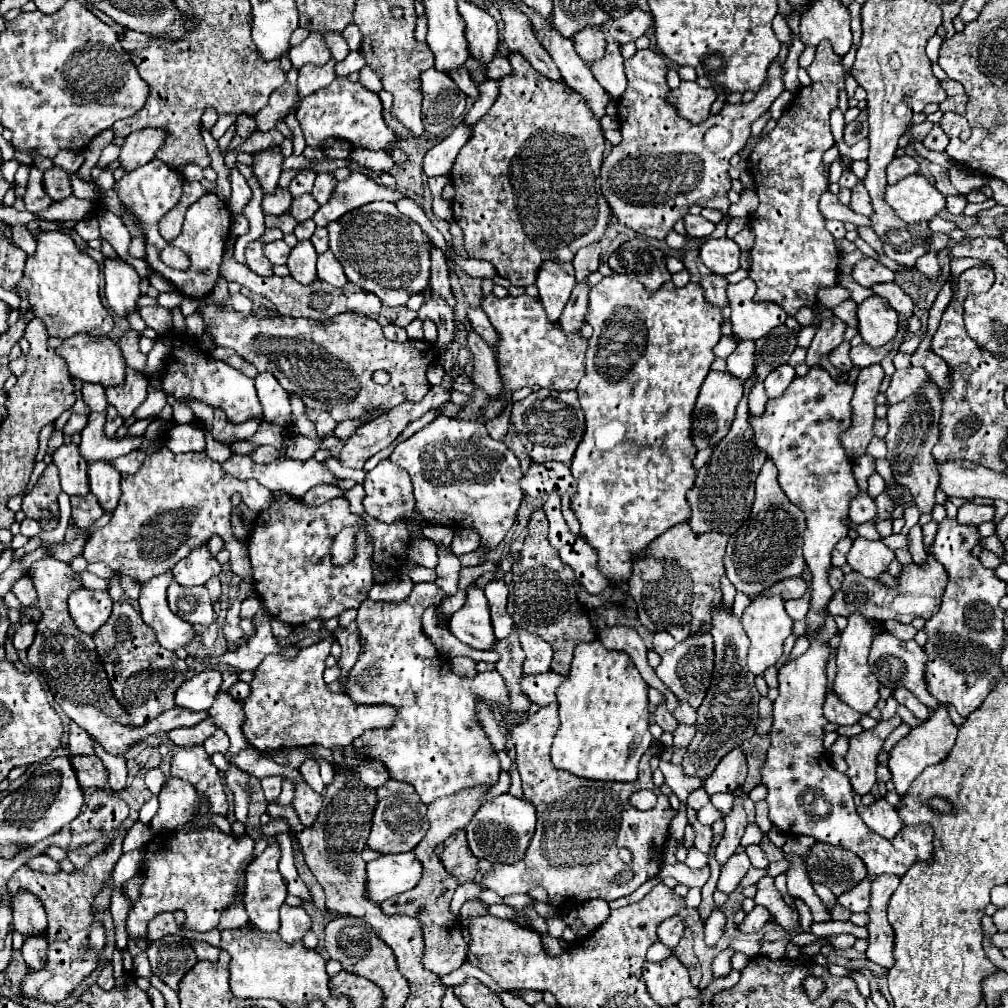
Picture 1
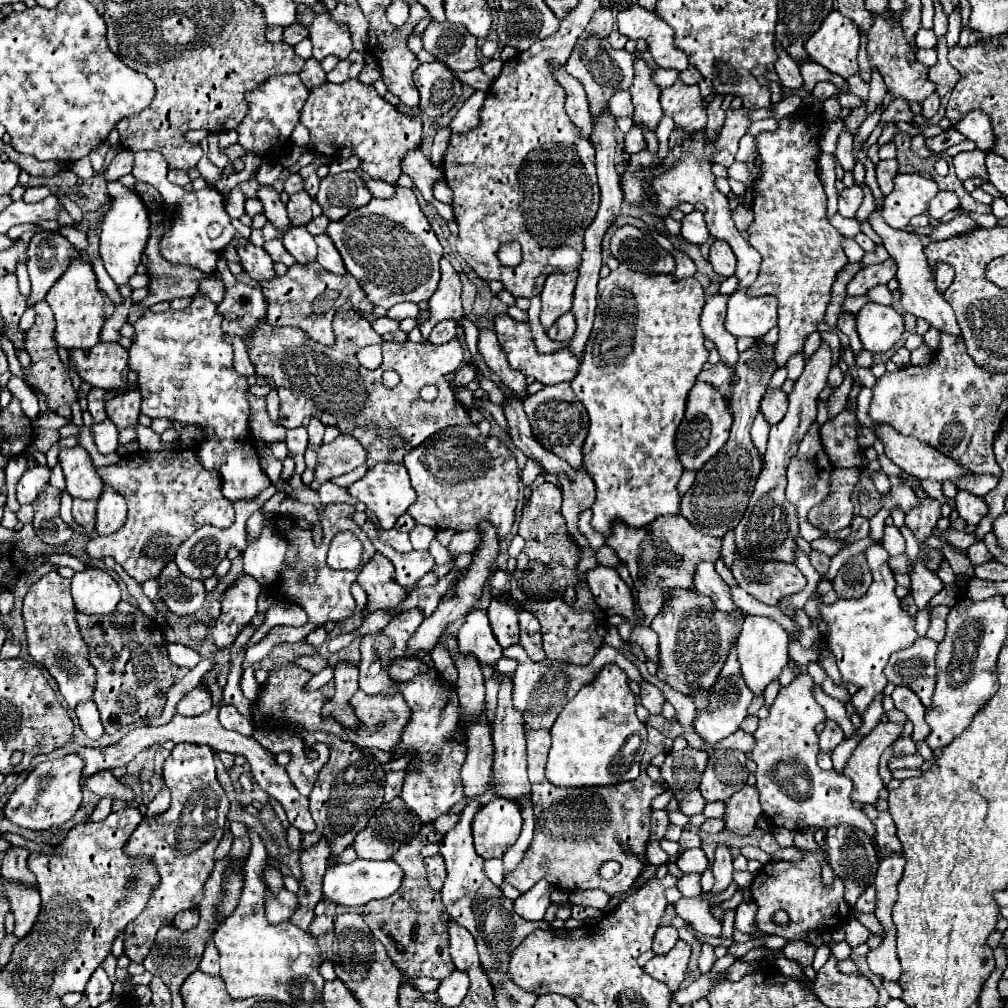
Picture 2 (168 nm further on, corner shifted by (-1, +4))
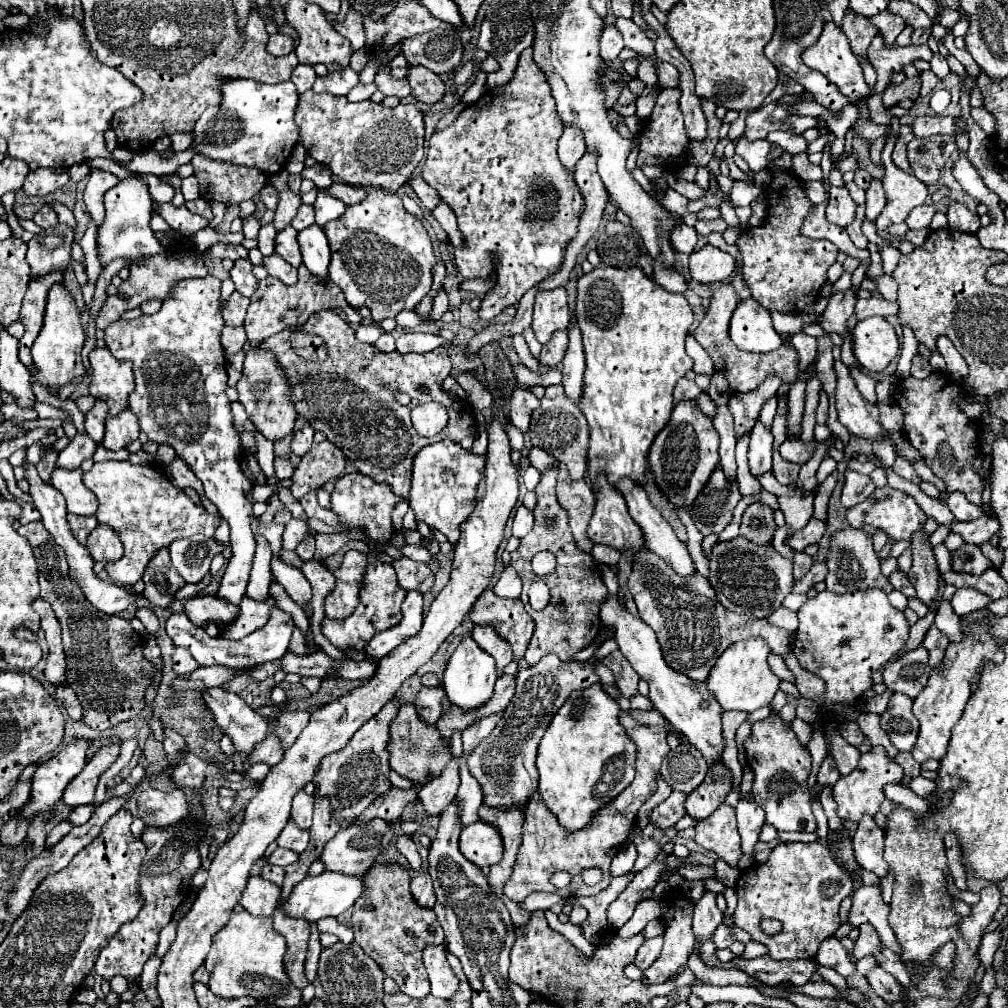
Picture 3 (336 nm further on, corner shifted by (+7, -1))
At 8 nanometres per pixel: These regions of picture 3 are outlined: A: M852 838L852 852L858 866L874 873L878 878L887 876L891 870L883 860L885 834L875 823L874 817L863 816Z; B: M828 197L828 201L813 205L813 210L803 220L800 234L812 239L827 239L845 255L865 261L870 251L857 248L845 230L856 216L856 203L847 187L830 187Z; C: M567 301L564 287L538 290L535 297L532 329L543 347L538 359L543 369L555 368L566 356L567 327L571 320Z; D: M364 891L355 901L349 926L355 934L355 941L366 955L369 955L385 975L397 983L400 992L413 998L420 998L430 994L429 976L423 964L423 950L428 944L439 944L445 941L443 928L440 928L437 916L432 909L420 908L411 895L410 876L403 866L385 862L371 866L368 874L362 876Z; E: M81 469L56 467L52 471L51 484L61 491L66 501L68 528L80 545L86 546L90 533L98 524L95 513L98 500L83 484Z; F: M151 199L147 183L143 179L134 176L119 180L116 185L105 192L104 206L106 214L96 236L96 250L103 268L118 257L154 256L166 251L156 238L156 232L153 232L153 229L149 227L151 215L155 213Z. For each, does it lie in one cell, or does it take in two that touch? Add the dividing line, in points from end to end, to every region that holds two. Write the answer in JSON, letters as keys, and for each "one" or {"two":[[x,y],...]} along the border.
{"A":"one","B":{"two":[[828,201],[824,217],[829,222],[840,225],[844,229]]},"C":{"two":[[566,330],[558,330],[542,345]]},"D":"one","E":{"two":[[68,513],[72,512],[82,516],[92,514],[94,516]]},"F":"one"}

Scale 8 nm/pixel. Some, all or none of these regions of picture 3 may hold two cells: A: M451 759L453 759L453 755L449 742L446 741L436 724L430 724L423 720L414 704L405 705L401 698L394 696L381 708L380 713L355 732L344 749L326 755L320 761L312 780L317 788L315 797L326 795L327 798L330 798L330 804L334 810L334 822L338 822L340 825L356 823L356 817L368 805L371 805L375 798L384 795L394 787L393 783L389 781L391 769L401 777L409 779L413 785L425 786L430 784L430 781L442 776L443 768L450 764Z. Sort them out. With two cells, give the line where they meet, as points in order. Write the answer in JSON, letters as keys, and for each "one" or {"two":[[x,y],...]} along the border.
{"A":{"two":[[404,704],[389,725],[389,765],[392,768]]}}

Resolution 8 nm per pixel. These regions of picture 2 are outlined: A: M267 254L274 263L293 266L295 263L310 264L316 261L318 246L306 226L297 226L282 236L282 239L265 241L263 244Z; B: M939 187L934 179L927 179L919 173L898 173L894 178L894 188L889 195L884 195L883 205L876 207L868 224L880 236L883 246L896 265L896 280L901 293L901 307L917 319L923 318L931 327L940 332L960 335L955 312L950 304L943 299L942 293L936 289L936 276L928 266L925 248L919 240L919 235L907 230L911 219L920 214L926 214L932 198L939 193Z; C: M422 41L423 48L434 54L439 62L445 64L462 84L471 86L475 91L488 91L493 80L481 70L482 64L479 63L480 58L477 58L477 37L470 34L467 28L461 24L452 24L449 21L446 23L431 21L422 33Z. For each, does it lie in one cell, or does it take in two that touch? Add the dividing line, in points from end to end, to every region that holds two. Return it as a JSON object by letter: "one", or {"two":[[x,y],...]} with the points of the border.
{"A":{"two":[[282,239],[286,251],[296,262]]},"B":{"two":[[882,205],[881,214],[884,220],[893,227],[905,229]]},"C":{"two":[[480,67],[464,71],[452,71]]}}

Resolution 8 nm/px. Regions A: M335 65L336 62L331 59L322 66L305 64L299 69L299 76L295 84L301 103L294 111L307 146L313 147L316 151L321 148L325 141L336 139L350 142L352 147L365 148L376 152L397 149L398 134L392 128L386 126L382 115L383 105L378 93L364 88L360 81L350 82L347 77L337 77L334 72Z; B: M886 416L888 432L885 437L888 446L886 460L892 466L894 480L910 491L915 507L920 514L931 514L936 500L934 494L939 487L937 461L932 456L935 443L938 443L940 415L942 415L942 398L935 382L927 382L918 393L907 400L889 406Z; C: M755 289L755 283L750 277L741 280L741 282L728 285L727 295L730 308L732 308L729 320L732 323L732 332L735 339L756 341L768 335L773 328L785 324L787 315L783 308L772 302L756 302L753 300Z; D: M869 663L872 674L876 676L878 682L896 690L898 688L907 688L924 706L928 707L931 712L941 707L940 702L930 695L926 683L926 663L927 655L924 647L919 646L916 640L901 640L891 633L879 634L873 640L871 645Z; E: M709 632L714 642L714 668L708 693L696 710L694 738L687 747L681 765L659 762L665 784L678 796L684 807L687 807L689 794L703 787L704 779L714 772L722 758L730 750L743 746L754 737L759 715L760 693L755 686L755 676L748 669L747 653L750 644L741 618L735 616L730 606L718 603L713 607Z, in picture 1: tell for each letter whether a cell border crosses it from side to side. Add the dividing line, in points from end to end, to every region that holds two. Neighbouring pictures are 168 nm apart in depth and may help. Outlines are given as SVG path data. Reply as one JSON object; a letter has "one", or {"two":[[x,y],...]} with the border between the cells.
{"A":{"two":[[337,77],[327,85],[316,89],[301,99]]},"B":"one","C":"one","D":"one","E":{"two":[[682,765],[682,770],[687,775],[694,774],[703,779]]}}

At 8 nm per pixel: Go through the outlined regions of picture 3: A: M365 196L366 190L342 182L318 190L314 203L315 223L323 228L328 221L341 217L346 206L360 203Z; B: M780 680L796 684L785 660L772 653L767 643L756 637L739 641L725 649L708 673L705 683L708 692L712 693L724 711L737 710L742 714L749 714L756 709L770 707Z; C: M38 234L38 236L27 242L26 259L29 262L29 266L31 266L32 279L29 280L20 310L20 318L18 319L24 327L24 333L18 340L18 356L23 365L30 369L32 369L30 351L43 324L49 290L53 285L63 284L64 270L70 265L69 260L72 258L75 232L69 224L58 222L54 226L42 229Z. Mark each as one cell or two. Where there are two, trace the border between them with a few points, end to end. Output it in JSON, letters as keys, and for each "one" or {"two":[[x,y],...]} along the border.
{"A":{"two":[[321,190],[327,195],[338,198],[345,206]]},"B":{"two":[[771,652],[767,656],[767,664],[779,680]]},"C":{"two":[[64,269],[58,266],[32,278]]}}

